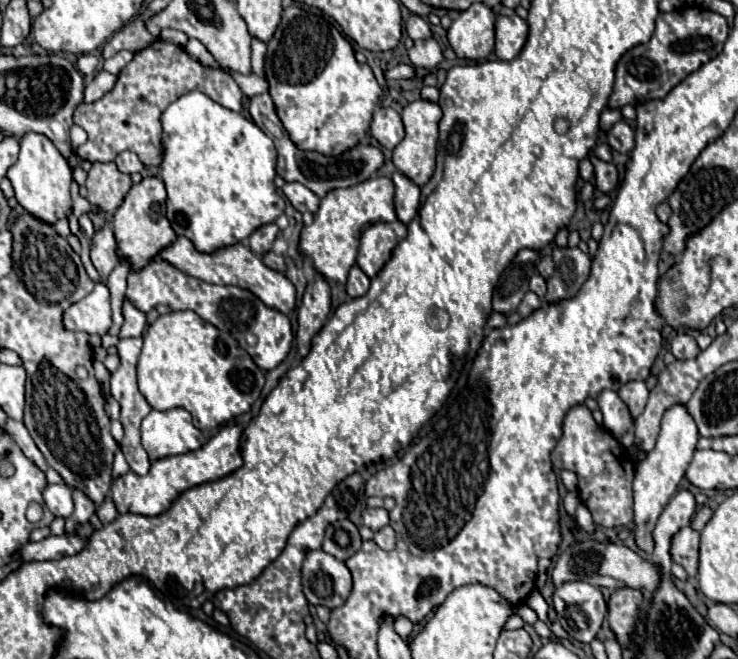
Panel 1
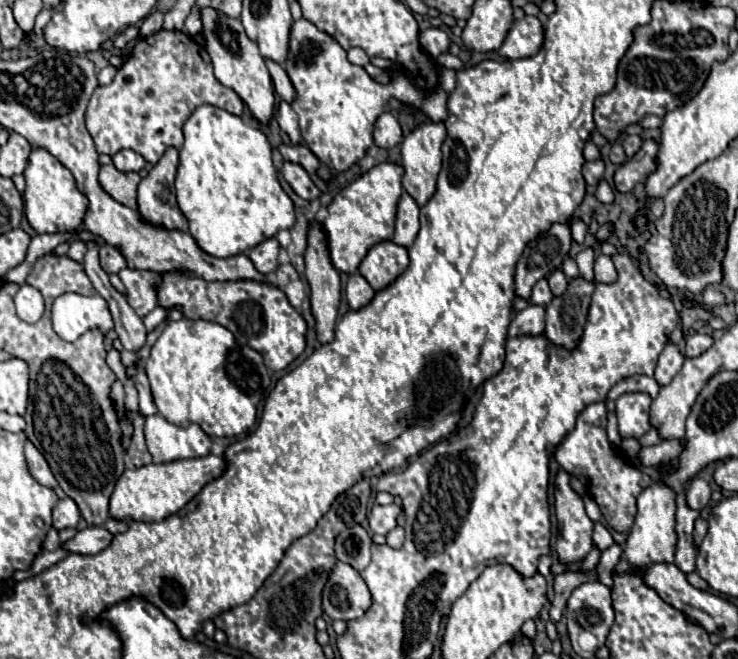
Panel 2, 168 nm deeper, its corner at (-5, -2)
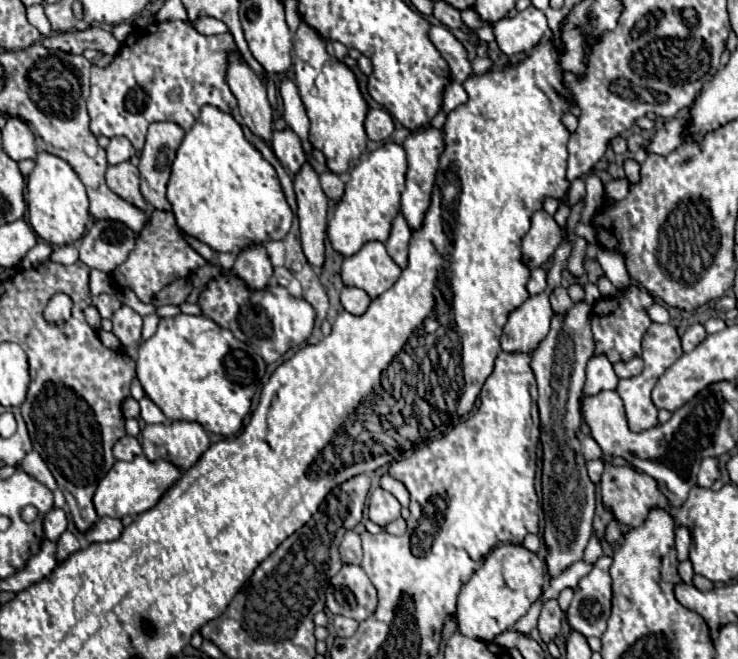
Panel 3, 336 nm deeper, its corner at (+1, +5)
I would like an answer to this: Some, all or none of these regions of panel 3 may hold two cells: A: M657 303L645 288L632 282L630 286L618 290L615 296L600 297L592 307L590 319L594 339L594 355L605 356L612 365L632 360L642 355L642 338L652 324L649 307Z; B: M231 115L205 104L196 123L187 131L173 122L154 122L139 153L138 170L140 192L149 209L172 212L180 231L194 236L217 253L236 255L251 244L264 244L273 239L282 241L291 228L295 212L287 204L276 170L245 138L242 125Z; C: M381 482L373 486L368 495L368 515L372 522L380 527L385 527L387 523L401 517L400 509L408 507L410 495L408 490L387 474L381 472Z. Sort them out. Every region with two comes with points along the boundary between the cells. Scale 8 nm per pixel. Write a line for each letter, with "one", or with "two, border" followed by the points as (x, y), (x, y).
A: one
B: two, border (185, 131), (170, 165), (170, 173), (166, 183), (165, 197), (172, 211)
C: two, border (378, 485), (386, 489), (402, 505)

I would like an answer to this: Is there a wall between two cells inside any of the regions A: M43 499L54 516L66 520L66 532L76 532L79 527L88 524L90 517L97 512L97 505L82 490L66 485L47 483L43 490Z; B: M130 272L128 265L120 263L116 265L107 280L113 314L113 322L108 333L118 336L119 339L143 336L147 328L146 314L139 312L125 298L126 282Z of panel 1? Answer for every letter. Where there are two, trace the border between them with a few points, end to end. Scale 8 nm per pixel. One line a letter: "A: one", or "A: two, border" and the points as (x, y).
A: two, border (71, 488), (74, 507), (73, 511), (65, 519)
B: two, border (126, 299), (122, 303), (123, 320), (118, 330), (118, 335)

